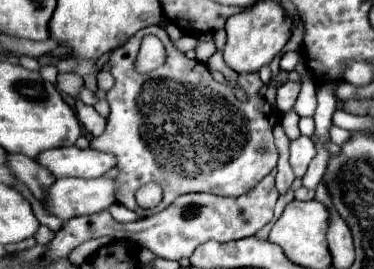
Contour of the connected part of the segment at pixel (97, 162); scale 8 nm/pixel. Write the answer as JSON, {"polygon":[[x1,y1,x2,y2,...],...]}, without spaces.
{"polygon":[[68,146,42,152,38,156,38,164,48,168,56,178,98,178,116,166,116,156,92,148,80,150,76,146]]}

